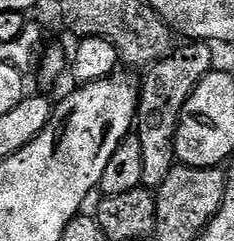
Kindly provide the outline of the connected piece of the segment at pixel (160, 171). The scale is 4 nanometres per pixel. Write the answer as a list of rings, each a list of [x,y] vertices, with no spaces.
[[[198,40],[188,41],[187,46],[172,49],[166,58],[159,59],[146,71],[139,86],[139,109],[137,111],[137,133],[141,140],[141,161],[143,185],[158,188],[165,176],[177,165],[175,156],[175,133],[179,123],[179,113],[183,111],[185,100],[197,88],[203,77],[211,73],[212,47]]]

